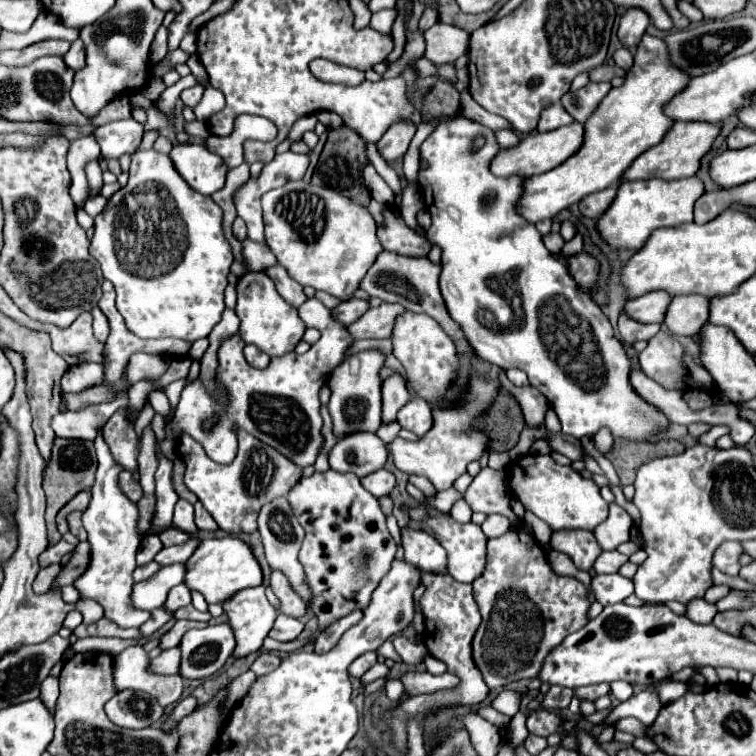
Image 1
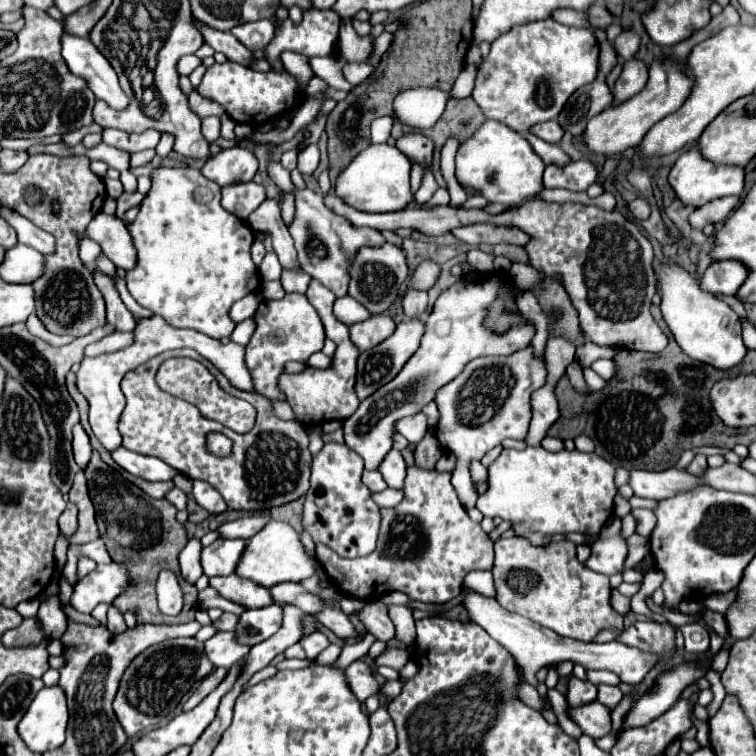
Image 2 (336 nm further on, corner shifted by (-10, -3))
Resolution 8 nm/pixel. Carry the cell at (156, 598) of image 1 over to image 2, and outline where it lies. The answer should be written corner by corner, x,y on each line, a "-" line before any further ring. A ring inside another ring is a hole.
217,538
211,546
201,552
201,566
205,576
229,576
235,572
235,564
245,548
245,540
223,540

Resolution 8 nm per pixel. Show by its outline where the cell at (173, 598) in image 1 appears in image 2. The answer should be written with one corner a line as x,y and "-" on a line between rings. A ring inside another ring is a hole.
191,538
189,544
187,544
187,546
181,550
181,554
179,554
181,576
183,576
183,580
187,580
189,584
195,584
195,582
203,576
199,556
201,556
201,542
195,540
195,538

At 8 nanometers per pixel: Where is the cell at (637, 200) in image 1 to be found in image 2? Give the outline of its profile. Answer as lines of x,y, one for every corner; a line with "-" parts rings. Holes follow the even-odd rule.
693,144
687,152
683,152
669,172
669,184
673,186
675,196
683,202
683,206
693,206
693,208
699,208
715,198
739,196
743,192
743,178
745,178
745,172
739,166
709,164
709,160
705,160
699,154
697,144

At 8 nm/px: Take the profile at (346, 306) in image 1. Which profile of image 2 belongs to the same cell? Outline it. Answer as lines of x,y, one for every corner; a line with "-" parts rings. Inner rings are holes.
423,262
415,270
415,274
411,276
407,288
411,288
411,290
429,290
437,282
439,272
441,272
441,268
435,262

